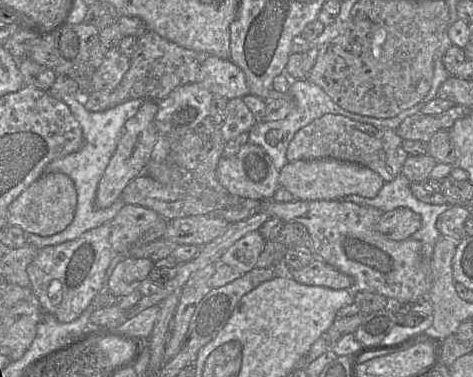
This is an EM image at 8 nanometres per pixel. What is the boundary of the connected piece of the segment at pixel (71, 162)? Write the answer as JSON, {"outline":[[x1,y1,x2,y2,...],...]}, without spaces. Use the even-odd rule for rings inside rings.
{"outline":[[66,95,60,100,68,106,70,112,80,124,84,143,79,151,50,162,46,166,44,174,63,173,67,175,74,183,77,193,77,204,72,222,63,231,48,237,26,234,26,242,35,246,38,250,74,240,89,230,110,223,126,205,123,199,119,197,111,206,105,209,97,209,94,204,95,195,98,184,116,150,125,123,136,115,139,107,145,101,144,99,133,99,111,107,106,111,90,112,86,110,84,99,80,95]]}

